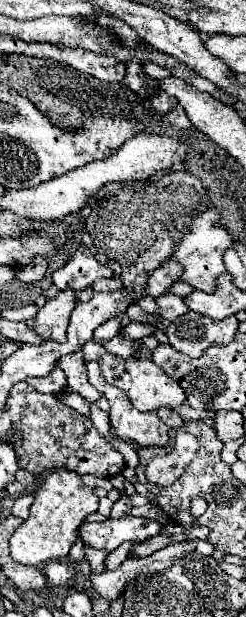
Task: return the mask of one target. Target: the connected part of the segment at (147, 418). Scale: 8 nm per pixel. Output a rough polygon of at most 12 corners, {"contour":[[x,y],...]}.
{"contour":[[86,363],[90,383],[110,403],[116,437],[140,447],[166,447],[168,427],[140,413],[104,383],[98,363]]}

